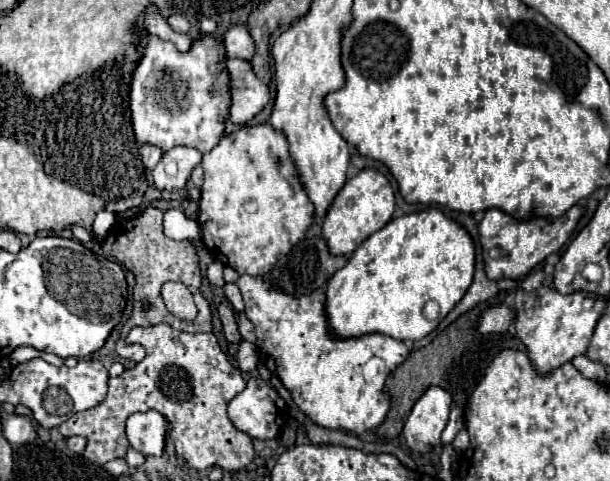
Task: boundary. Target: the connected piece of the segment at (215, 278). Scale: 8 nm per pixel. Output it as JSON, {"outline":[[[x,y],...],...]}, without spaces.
{"outline":[[[215,260],[215,262],[209,266],[207,276],[209,276],[209,282],[211,282],[213,286],[225,286],[225,282],[223,282],[223,264],[221,264],[221,262]]]}

